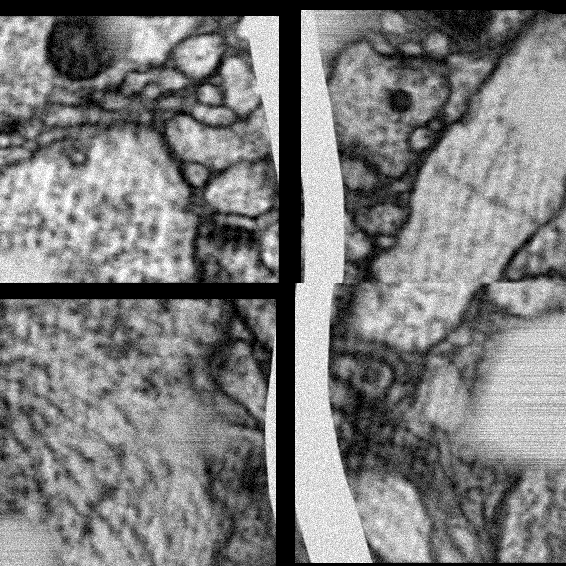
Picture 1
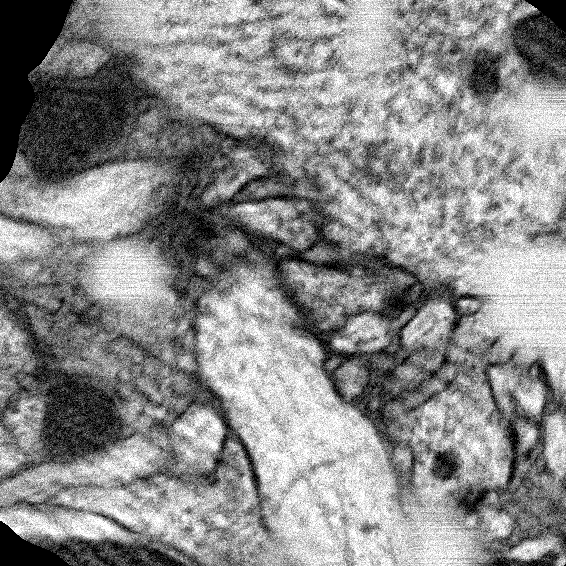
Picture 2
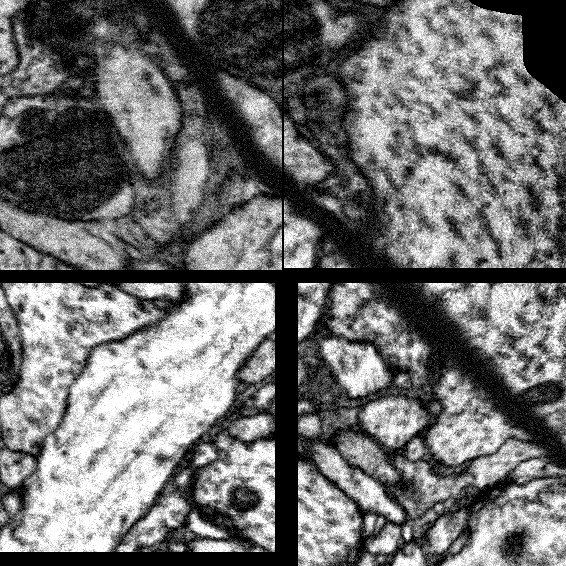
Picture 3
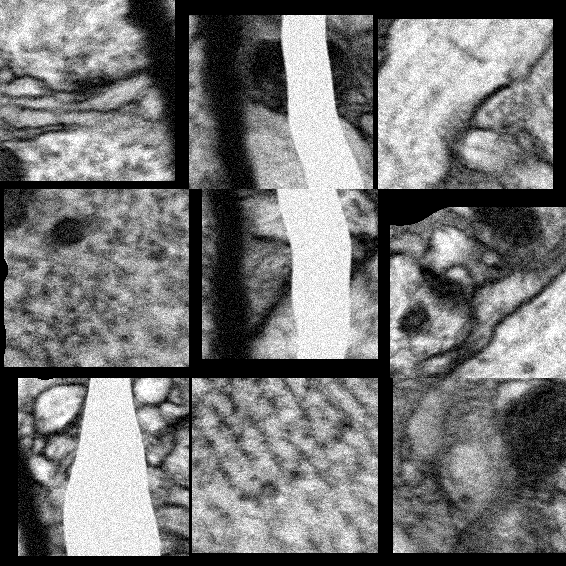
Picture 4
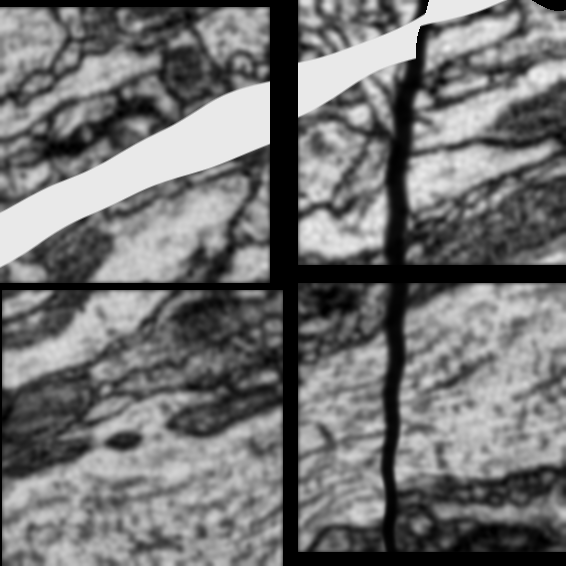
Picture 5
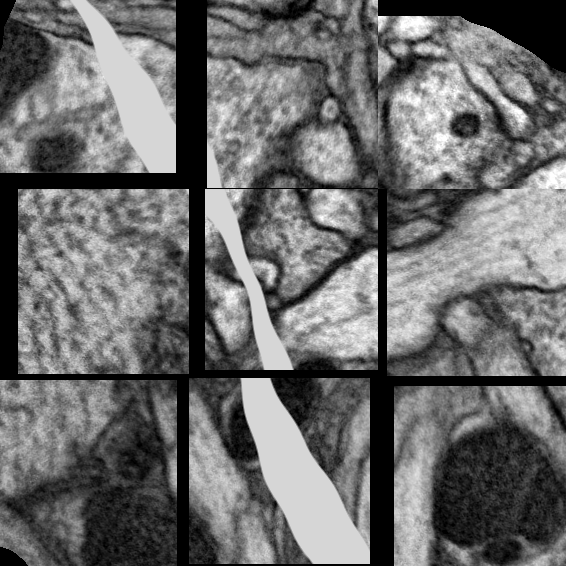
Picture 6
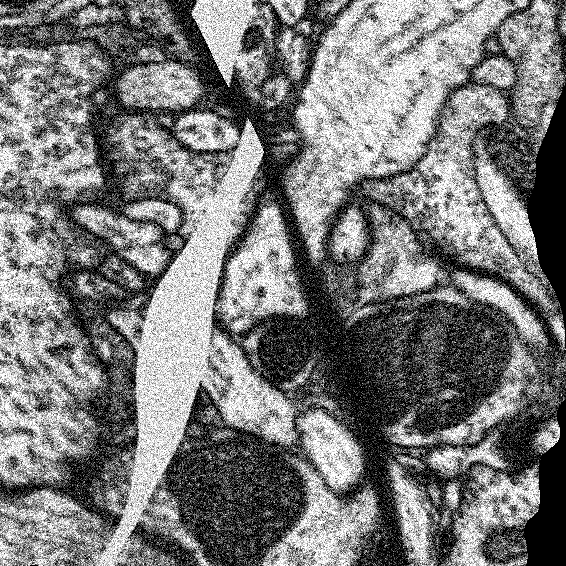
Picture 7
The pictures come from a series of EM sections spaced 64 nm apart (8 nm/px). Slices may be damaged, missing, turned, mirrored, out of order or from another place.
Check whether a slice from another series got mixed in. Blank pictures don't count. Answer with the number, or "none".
5

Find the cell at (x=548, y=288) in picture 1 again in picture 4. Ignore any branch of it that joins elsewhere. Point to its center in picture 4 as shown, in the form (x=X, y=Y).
(x=483, y=150)

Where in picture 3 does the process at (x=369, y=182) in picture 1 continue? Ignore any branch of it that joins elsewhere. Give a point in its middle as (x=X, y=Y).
(x=355, y=449)

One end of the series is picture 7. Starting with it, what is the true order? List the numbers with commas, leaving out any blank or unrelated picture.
7, 6, 3, 4, 2, 1

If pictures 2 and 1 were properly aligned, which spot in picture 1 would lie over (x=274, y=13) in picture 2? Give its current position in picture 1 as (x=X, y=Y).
(x=89, y=510)

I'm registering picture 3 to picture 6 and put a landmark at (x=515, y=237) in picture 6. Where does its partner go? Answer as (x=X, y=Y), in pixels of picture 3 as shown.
(x=167, y=382)

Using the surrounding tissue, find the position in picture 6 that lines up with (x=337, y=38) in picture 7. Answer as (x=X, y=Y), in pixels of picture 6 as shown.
(x=558, y=179)

